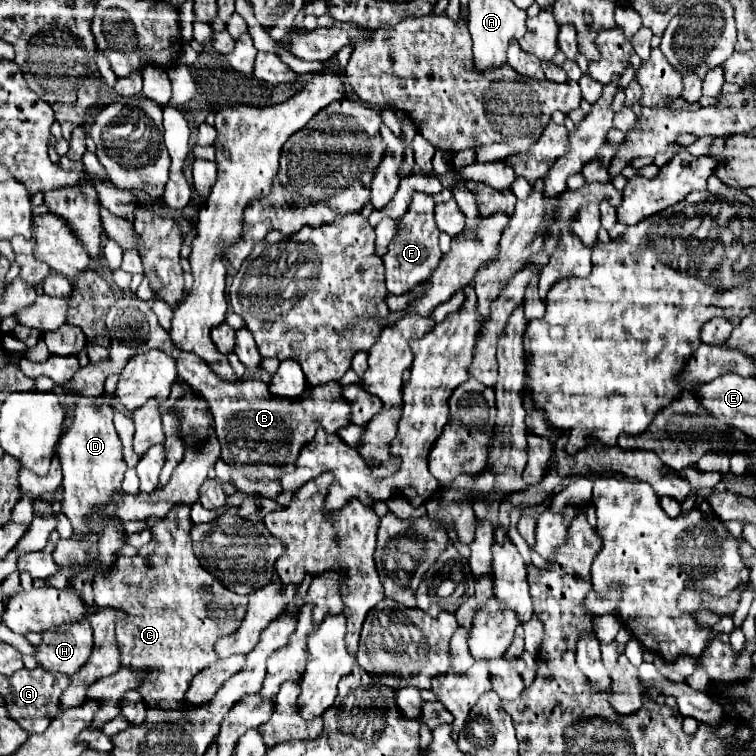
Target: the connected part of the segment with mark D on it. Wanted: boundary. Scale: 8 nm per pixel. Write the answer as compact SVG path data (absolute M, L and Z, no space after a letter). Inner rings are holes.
M80 394L78 396L78 404L74 406L74 416L72 416L72 422L68 426L68 430L60 436L60 442L56 446L56 452L58 452L58 460L62 464L62 474L64 474L64 492L62 492L62 512L70 518L72 526L74 526L74 532L88 532L84 520L86 516L92 512L94 506L106 506L106 512L108 514L114 514L114 504L112 504L112 494L114 492L120 492L120 484L122 484L122 478L124 478L124 472L126 472L126 462L122 458L122 442L116 434L116 428L114 428L114 410L106 404L106 396L84 396ZM102 400L102 404L98 406L96 402Z

